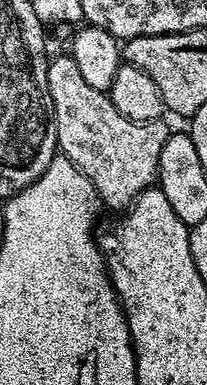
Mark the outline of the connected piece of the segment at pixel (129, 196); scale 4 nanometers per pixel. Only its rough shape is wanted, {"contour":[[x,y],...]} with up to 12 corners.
{"contour":[[52,56],[60,154],[113,213],[157,183],[171,133],[127,121]]}

